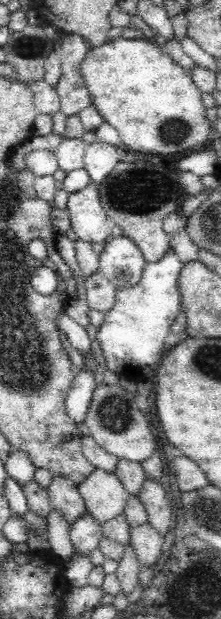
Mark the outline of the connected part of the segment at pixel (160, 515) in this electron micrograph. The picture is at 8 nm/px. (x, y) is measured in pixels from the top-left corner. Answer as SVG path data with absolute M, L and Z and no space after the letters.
M146 476L138 499L143 503L148 514L148 523L159 534L165 535L171 520L171 507L167 499L164 484Z

